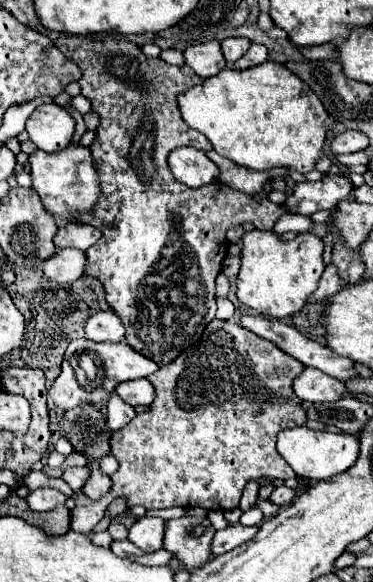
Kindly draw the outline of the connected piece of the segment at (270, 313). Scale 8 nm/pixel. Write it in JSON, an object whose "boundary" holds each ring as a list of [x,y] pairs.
{"boundary":[[[248,231],[242,241],[242,269],[236,279],[238,301],[266,317],[292,317],[298,313],[312,291],[318,287],[324,271],[322,241],[316,235],[296,235],[294,241],[280,241],[274,231]]]}

